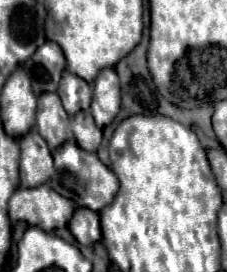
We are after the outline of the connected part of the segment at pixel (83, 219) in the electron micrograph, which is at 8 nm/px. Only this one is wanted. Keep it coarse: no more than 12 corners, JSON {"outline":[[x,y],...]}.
{"outline":[[77,208],[69,230],[79,244],[101,240],[99,214]]}

